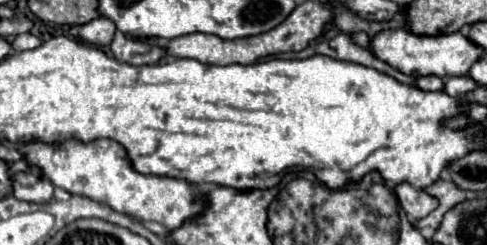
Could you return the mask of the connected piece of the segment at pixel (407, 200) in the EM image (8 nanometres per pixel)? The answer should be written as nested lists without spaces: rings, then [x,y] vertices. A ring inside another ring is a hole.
[[[408,183],[396,185],[396,197],[398,197],[402,209],[406,211],[406,215],[408,215],[412,221],[426,217],[426,215],[438,205],[436,199],[430,197],[426,191],[414,189],[414,187],[408,185]]]

